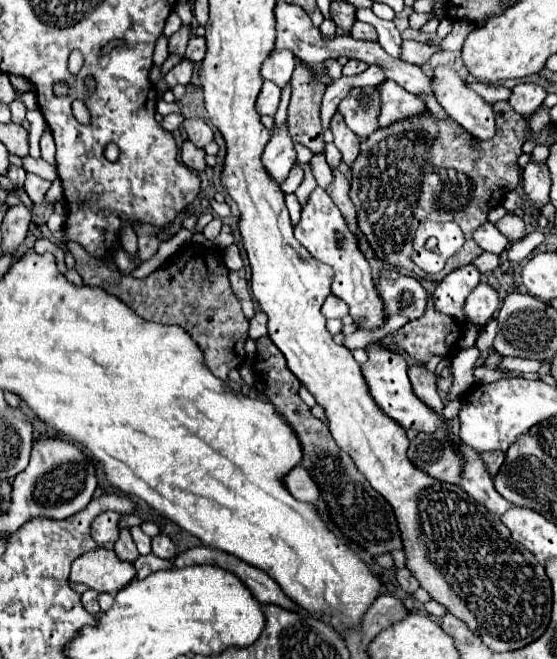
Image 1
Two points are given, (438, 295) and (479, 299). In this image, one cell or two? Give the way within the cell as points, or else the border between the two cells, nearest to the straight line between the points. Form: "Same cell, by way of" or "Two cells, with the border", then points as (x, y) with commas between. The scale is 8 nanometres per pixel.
Two cells, with the border (467, 323), (462, 310), (462, 304), (465, 304), (465, 299), (483, 280)

